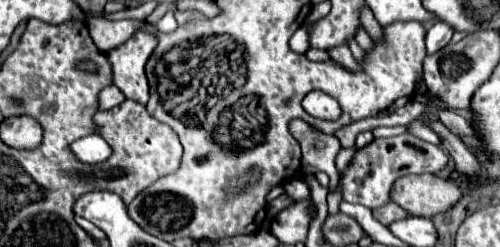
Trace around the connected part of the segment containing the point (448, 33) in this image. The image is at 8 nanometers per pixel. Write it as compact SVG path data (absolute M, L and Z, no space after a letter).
M436 21L436 23L432 25L432 29L428 31L428 35L426 35L428 55L432 55L432 53L440 51L442 47L446 47L446 45L450 43L452 35L454 35L454 29L452 29L450 25L446 25L444 21Z

